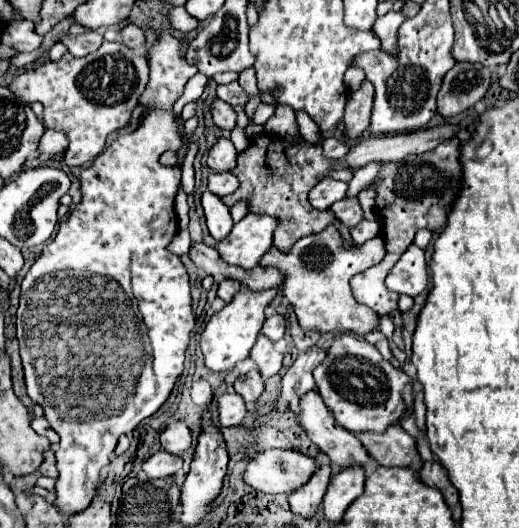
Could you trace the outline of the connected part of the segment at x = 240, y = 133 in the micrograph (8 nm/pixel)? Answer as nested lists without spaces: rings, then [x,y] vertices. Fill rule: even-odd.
[[[235,107],[235,111],[237,111],[237,115],[239,115],[239,123],[237,123],[237,127],[233,129],[233,133],[231,133],[231,141],[233,141],[235,149],[237,149],[237,153],[243,153],[243,151],[245,151],[245,145],[249,143],[249,137],[245,135],[245,125],[247,125],[249,119],[247,119],[243,107]]]

